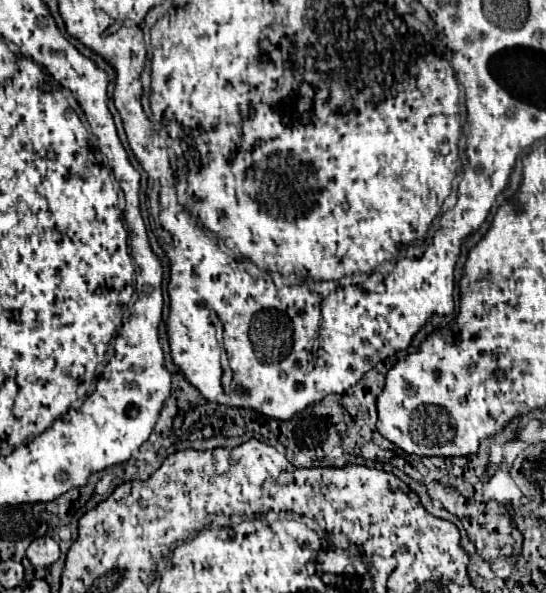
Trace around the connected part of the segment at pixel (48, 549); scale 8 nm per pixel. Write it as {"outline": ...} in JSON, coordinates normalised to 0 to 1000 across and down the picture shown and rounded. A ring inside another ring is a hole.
{"outline":[[[90,904],[68,907],[49,924],[49,941],[57,944],[60,954],[90,958],[108,941],[108,917],[97,907],[90,907]]]}

